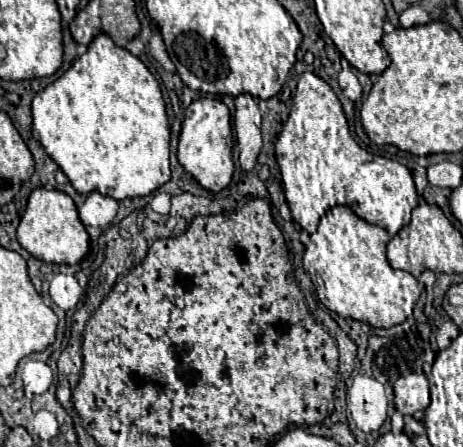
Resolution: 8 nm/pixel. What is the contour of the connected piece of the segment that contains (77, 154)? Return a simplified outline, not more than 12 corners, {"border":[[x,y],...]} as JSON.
{"border":[[100,33],[34,97],[78,193],[170,181],[158,81]]}

